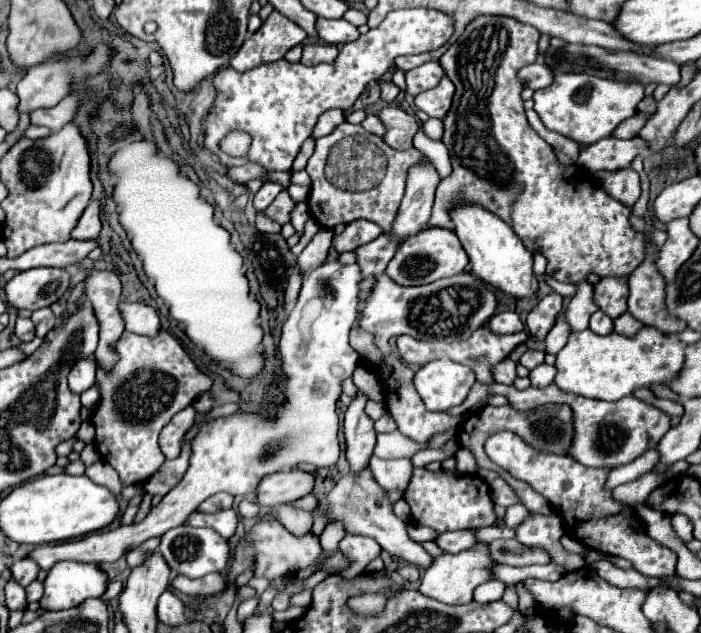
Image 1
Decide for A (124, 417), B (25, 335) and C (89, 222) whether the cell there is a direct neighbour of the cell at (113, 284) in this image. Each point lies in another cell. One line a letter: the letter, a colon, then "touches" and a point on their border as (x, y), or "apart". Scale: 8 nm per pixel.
A: touches (114, 351)
B: apart
C: apart

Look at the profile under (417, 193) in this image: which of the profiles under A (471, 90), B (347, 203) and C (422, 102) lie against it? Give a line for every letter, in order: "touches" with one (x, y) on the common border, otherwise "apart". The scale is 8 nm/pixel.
A: touches (433, 203)
B: touches (404, 192)
C: apart

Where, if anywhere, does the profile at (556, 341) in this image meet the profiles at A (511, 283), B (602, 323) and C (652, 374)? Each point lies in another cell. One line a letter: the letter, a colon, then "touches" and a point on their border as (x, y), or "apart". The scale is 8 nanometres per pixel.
A: apart
B: apart
C: touches (564, 344)

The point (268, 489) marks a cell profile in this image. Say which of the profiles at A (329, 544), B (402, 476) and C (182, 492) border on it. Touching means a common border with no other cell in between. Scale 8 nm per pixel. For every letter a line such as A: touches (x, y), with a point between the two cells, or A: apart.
A: apart
B: apart
C: touches (271, 473)

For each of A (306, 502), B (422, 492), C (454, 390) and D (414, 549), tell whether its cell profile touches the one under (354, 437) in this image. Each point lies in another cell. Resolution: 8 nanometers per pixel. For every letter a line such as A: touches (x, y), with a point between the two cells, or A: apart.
A: apart
B: apart
C: apart
D: touches (359, 470)

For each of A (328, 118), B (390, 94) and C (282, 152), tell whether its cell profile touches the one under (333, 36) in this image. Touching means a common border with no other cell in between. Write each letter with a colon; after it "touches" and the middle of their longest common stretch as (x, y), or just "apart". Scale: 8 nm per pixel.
A: apart
B: apart
C: touches (352, 41)

